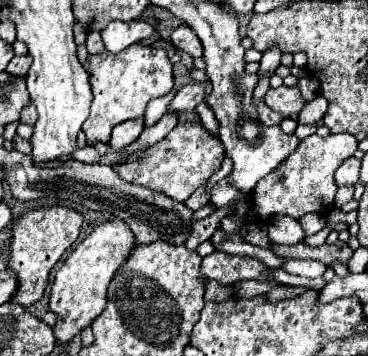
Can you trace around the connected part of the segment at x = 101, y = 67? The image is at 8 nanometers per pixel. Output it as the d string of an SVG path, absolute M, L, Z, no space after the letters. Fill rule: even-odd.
M131 45L121 53L101 53L91 55L91 89L93 89L93 105L91 115L83 123L83 131L87 135L87 145L93 141L105 143L109 139L109 131L127 121L139 119L145 113L145 107L151 99L163 97L173 89L173 69L171 61L161 47L143 47Z

